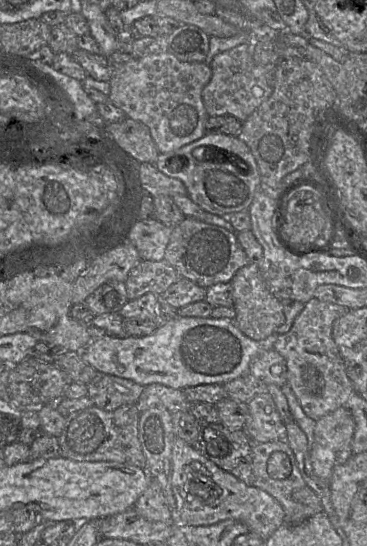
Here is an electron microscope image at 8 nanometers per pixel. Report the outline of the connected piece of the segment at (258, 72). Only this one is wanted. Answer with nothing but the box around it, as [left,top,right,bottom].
[202,42,276,123]

